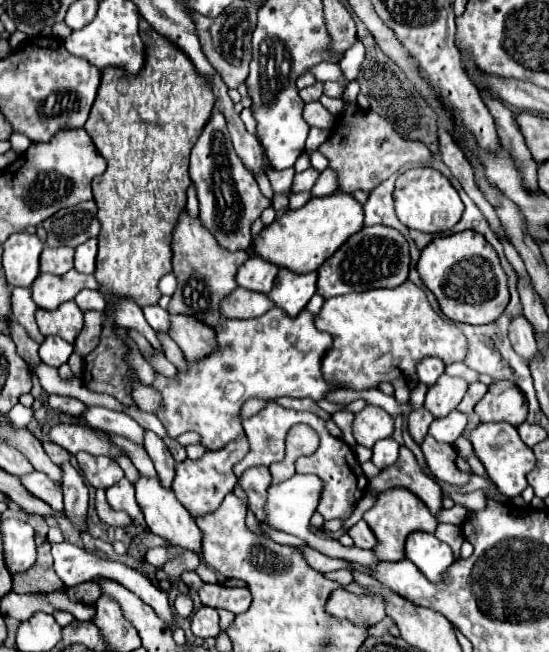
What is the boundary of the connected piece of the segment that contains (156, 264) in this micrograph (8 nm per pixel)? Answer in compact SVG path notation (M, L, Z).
M145 19L139 23L139 35L147 47L147 63L143 65L143 71L139 71L139 75L127 75L127 71L119 71L119 67L103 71L99 93L85 129L99 153L107 159L105 173L93 179L93 199L99 207L97 217L101 221L95 277L107 299L113 295L131 297L139 307L145 307L157 305L161 297L157 283L163 275L171 273L171 231L187 203L185 191L191 185L189 153L195 139L201 135L203 125L209 121L215 97L211 83L195 71L191 59L187 59L175 43L159 35Z

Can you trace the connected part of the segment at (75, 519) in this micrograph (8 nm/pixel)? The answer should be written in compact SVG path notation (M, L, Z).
M69 461L63 463L61 469L63 469L61 487L63 487L63 495L65 495L65 513L69 515L75 529L79 529L87 519L89 491L85 487L81 473Z

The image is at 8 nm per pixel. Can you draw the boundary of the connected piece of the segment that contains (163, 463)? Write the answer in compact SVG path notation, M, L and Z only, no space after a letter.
M147 431L147 435L145 435L145 451L149 453L149 457L157 469L157 477L159 477L161 485L171 489L171 483L175 477L175 459L171 457L165 443L153 431Z

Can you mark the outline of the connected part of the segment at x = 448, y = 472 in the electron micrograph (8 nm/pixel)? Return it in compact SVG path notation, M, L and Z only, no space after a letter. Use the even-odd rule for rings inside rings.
M427 435L421 443L421 451L425 455L427 465L441 481L447 481L451 485L465 485L473 475L471 467L457 455L453 445L437 443L433 437Z

